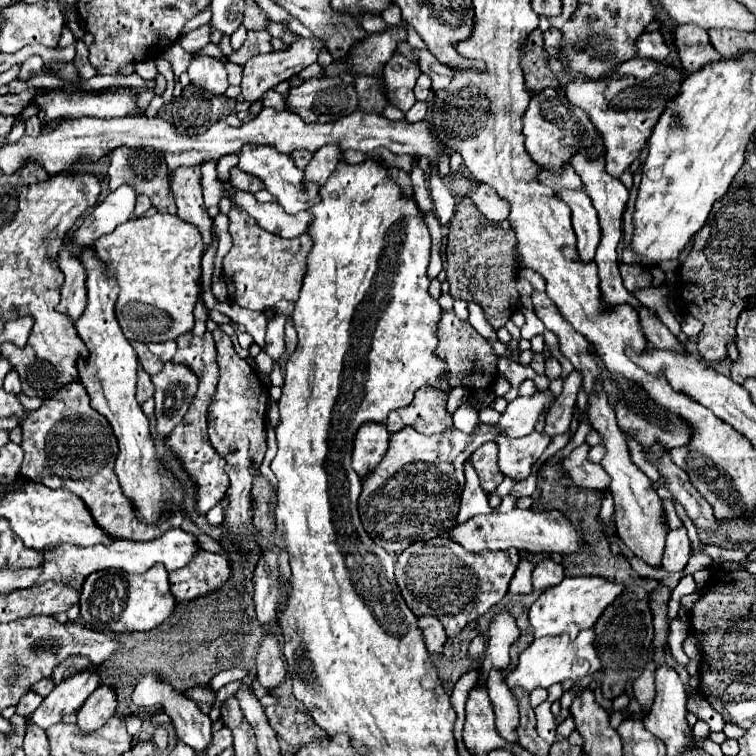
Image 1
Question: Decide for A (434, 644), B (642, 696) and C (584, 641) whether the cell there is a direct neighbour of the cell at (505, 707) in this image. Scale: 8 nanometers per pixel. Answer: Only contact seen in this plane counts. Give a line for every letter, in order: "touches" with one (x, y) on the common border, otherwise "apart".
A: apart
B: apart
C: touches (504, 683)

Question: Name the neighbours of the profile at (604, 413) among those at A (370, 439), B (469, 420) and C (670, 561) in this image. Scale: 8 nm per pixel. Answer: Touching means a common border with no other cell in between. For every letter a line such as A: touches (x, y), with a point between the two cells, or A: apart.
A: apart
B: apart
C: touches (663, 549)

